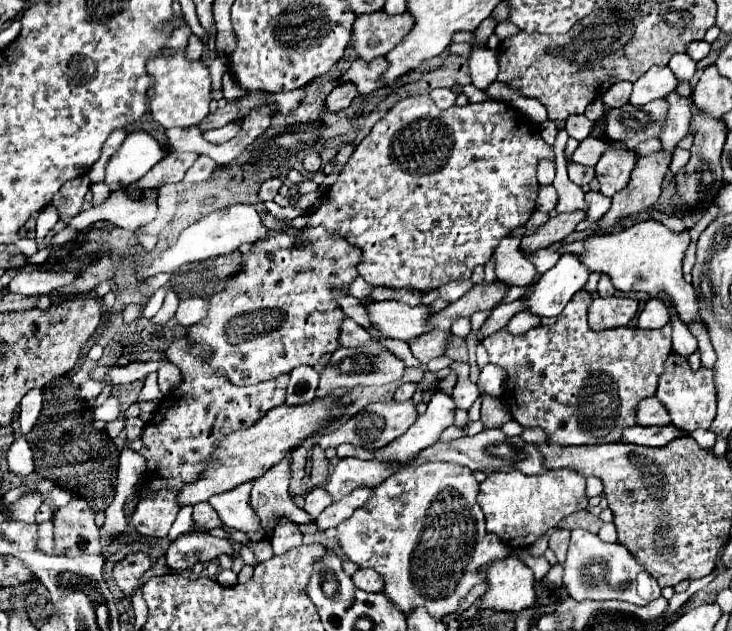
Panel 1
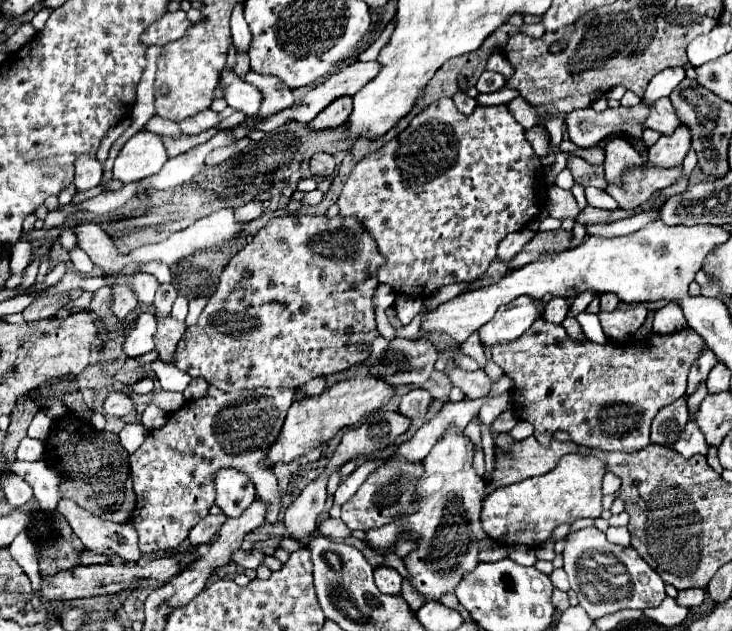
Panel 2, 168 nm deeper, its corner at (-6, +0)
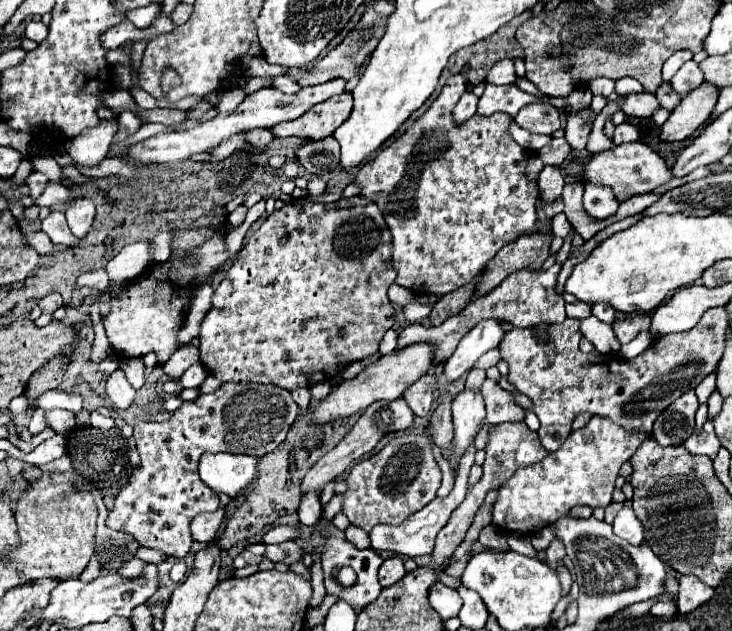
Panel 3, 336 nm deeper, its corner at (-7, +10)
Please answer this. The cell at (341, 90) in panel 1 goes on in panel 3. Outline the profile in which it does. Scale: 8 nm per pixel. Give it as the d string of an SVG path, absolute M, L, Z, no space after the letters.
M342 93L322 101L320 105L312 107L304 117L296 121L288 121L284 125L276 125L270 131L276 137L302 137L302 139L324 139L332 135L350 115L352 111L352 95Z

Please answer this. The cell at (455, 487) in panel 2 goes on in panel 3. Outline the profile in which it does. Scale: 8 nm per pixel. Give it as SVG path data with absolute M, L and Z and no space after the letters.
M464 389L458 393L452 401L452 425L454 425L454 437L450 441L450 447L442 449L442 457L450 463L450 467L456 471L460 465L460 459L464 457L466 449L472 445L476 433L480 431L480 425L486 417L484 411L484 399L480 393Z

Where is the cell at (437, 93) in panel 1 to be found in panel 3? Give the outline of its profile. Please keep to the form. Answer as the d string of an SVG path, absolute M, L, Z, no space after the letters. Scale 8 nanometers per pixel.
M466 91L454 107L454 121L464 123L464 119L468 119L476 113L476 105L478 105L478 97L472 91Z

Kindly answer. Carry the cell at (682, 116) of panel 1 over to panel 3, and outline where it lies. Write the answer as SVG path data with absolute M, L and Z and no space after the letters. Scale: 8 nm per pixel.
M654 93L626 95L626 103L622 105L622 111L630 117L650 117L656 109L660 109L660 101Z

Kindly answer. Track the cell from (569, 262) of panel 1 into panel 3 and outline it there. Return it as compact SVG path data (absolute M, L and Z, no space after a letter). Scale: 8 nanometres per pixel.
M484 319L476 327L472 327L462 341L458 343L452 357L444 361L444 373L448 381L460 379L460 375L468 373L478 357L486 351L496 349L498 343L504 339L504 327L498 319Z

